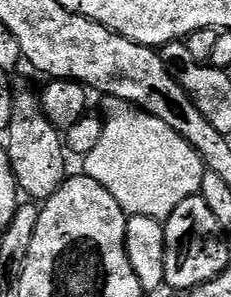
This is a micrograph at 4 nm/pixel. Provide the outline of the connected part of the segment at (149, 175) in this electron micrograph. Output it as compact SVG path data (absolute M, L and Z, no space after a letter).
M113 99L105 102L106 113L104 112L104 124L102 126L102 134L100 135L100 143L96 147L92 147L92 151L87 153L84 158L85 176L96 179L96 183L100 183L100 187L104 187L108 191L108 195L112 195L112 199L116 199L116 203L120 203L120 207L131 217L157 217L165 219L172 215L172 211L176 211L176 207L180 207L180 203L184 203L184 199L195 196L202 188L202 175L204 166L202 156L194 150L189 143L180 135L176 135L176 131L172 131L172 127L168 127L164 123L164 119L156 119L151 113L144 113L134 105L130 105L127 101L116 101Z

